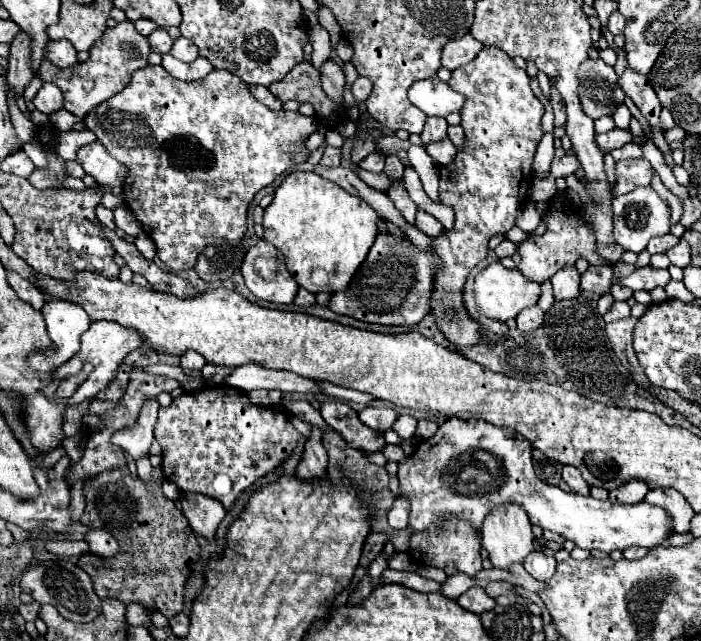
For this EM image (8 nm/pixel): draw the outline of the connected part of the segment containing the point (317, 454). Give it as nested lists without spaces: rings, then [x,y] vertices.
[[[313,425],[313,431],[305,443],[305,451],[297,465],[297,477],[313,479],[323,477],[327,471],[327,451],[321,443],[321,429]]]

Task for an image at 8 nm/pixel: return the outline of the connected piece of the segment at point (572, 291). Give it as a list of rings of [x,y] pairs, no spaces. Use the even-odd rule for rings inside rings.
[[[573,265],[565,267],[563,271],[557,271],[551,277],[551,283],[553,283],[553,297],[555,297],[555,301],[575,299],[575,295],[579,297],[579,293],[581,293],[579,273],[577,273],[577,269]]]

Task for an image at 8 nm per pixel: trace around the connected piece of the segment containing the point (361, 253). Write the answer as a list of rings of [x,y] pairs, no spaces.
[[[291,173],[275,191],[273,203],[265,209],[263,217],[263,239],[279,249],[285,257],[287,269],[299,287],[305,287],[311,293],[327,291],[337,293],[347,289],[351,277],[365,261],[375,237],[377,237],[377,213],[359,197],[349,195],[335,183],[315,175],[315,173]]]

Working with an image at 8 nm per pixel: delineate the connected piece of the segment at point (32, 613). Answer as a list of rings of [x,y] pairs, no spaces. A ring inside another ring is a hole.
[[[35,601],[29,605],[25,605],[25,603],[19,605],[19,613],[25,621],[35,621],[39,617],[39,609],[41,609],[41,603],[35,603]]]

